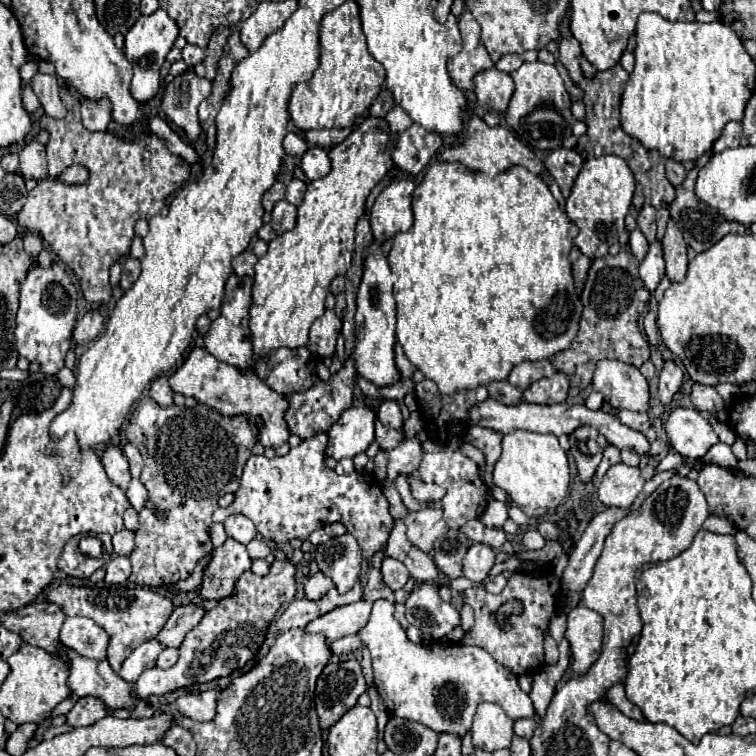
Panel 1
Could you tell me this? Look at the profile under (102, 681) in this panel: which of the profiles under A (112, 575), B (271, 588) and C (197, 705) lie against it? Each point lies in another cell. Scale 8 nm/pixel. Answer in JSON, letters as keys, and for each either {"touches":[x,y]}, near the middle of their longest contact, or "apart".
{"A":"apart","B":{"touches":[132,692]},"C":"apart"}

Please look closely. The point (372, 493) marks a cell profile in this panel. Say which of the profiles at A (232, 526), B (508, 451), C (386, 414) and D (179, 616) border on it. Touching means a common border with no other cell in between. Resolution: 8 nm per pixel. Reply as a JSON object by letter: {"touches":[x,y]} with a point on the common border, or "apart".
{"A":{"touches":[243,515]},"B":"apart","C":"apart","D":"apart"}

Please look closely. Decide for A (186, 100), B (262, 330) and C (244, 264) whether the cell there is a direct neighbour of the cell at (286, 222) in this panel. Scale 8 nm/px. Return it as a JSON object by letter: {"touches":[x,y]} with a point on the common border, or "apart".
{"A":"apart","B":{"touches":[294,225]},"C":"apart"}

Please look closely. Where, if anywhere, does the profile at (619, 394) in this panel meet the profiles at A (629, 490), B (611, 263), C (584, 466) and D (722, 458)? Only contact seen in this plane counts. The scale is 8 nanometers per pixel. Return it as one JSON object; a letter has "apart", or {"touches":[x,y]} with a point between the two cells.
{"A":"apart","B":{"touches":[611,358]},"C":"apart","D":"apart"}

